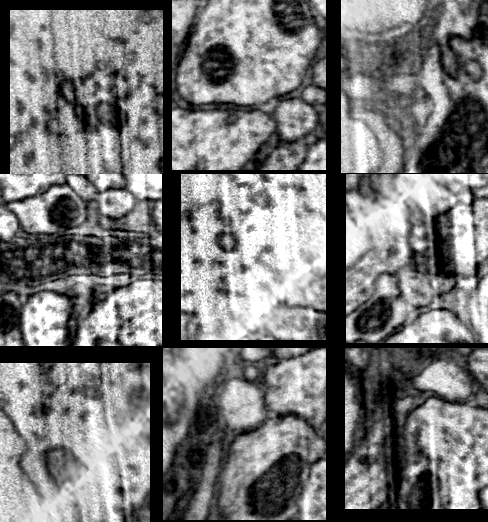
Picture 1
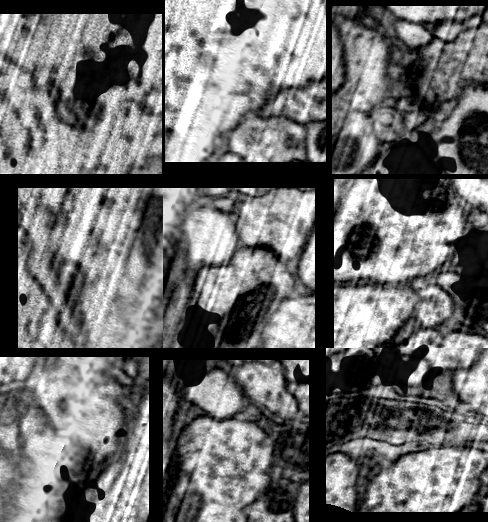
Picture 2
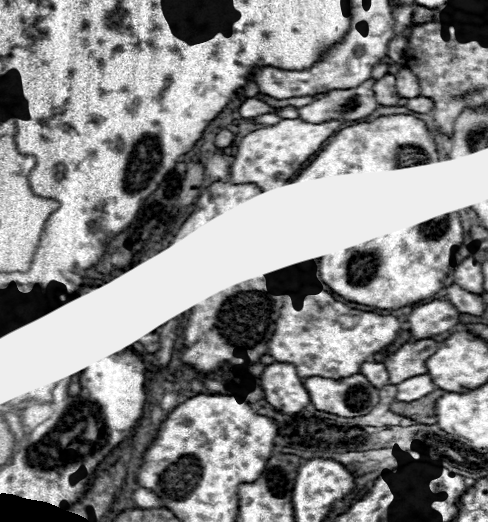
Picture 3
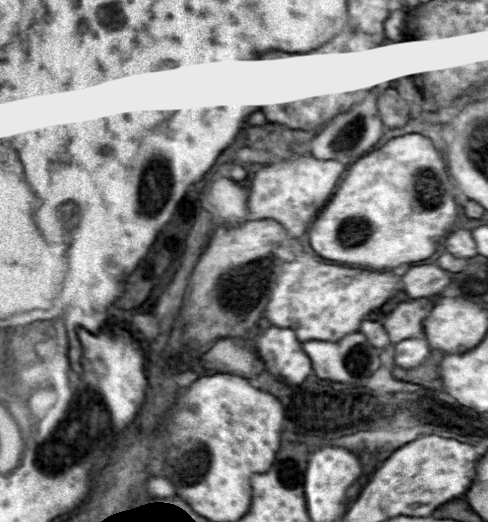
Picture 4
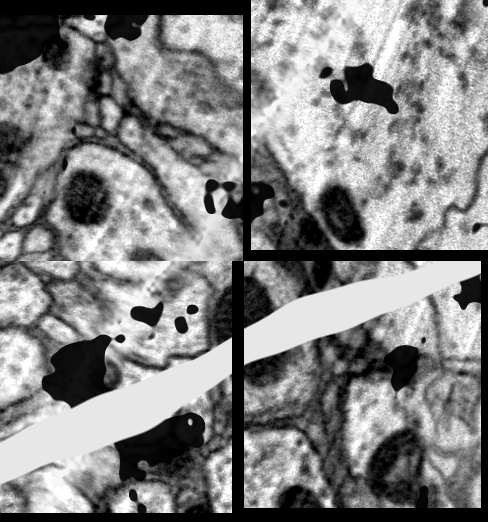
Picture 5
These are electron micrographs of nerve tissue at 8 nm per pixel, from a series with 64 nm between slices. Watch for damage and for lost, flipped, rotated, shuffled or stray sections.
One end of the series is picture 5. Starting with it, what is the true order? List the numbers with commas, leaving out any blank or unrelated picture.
5, 3, 4, 1, 2

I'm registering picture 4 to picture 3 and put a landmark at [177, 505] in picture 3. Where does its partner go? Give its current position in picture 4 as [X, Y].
[187, 491]

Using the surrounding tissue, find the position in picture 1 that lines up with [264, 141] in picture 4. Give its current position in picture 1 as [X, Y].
[287, 327]

